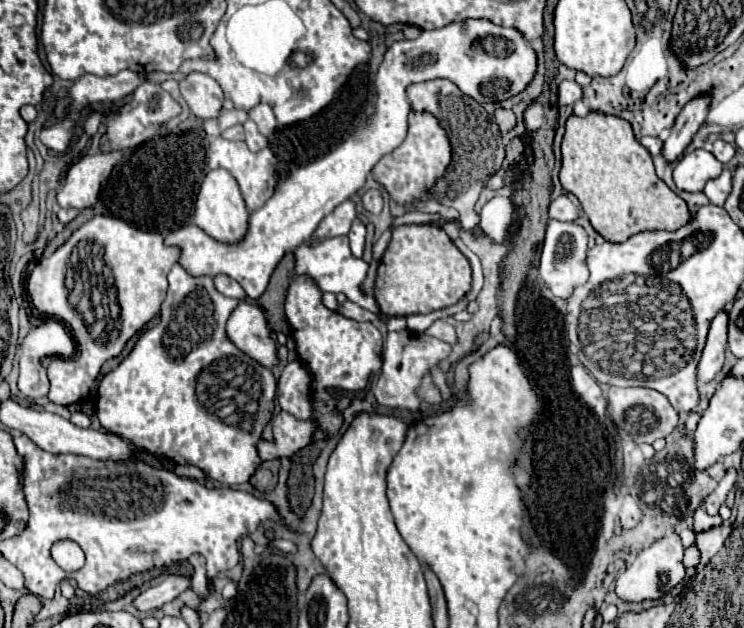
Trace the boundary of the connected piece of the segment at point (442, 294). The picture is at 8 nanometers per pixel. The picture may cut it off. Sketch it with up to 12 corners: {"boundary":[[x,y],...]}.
{"boundary":[[436,224],[398,226],[374,298],[428,314],[470,290],[470,264]]}

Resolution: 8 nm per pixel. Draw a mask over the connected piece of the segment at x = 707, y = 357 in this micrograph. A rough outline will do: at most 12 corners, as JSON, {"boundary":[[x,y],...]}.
{"boundary":[[728,316],[712,320],[696,380],[712,382],[724,366]]}

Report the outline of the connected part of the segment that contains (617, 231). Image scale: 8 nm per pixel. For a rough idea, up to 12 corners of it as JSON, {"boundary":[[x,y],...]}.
{"boundary":[[624,118],[566,120],[562,188],[608,242],[690,222]]}

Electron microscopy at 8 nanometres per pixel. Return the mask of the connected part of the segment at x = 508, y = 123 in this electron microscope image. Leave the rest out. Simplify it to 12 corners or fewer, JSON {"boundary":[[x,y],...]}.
{"boundary":[[496,108],[494,120],[504,130],[512,130],[516,116],[512,110]]}

